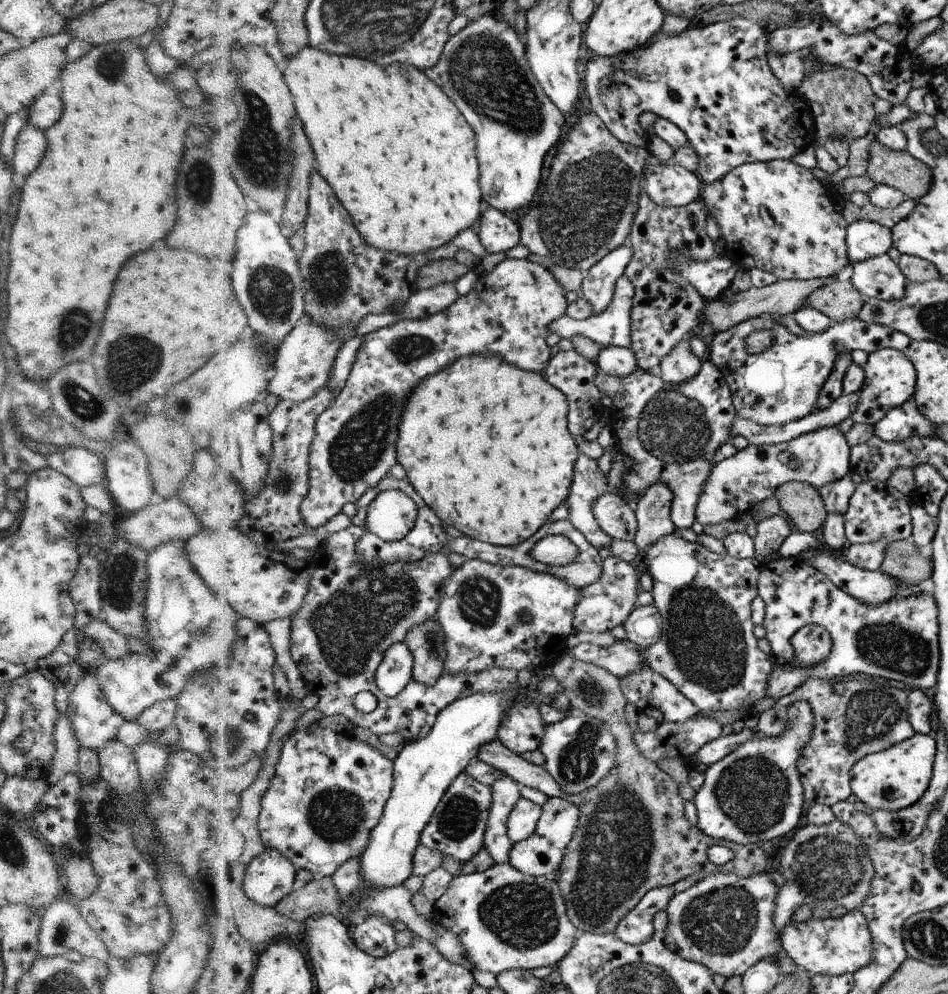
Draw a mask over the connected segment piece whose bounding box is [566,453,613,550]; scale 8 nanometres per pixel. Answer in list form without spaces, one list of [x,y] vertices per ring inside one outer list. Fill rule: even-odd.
[[[580,453],[576,463],[573,487],[566,504],[570,507],[568,519],[572,525],[596,549],[611,546],[613,539],[602,531],[592,513],[594,502],[607,492],[607,474],[599,468],[599,463],[586,454]]]

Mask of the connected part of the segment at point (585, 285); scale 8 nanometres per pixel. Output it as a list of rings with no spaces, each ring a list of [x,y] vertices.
[[[626,241],[586,272],[579,293],[592,304],[593,315],[601,314],[611,304],[616,282],[623,276],[632,258],[630,242]]]

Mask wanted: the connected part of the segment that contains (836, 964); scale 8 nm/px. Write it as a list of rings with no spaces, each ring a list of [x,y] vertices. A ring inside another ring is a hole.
[[[861,910],[848,912],[842,918],[826,918],[808,922],[792,922],[781,932],[780,942],[787,960],[792,965],[803,967],[812,976],[816,974],[842,975],[856,973],[873,961],[873,940],[869,922]]]

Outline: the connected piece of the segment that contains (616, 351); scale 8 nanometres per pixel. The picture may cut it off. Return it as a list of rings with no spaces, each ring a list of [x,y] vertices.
[[[602,347],[599,350],[597,367],[605,374],[623,378],[642,369],[630,347]]]

